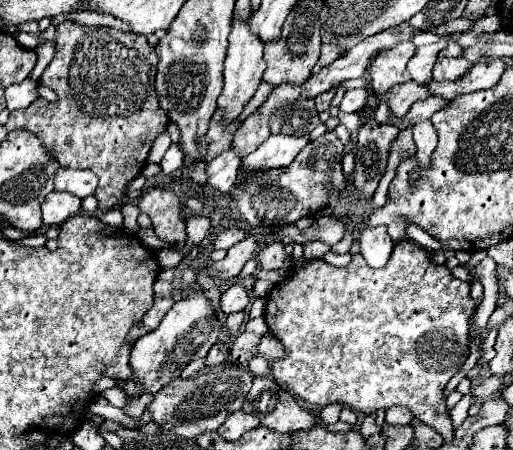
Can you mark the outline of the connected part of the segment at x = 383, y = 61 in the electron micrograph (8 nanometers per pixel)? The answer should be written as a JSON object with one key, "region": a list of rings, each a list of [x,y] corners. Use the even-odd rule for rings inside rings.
{"region":[[[402,42],[396,48],[380,52],[372,60],[368,74],[370,74],[370,86],[376,96],[384,96],[386,92],[390,92],[390,88],[410,82],[406,64],[414,54],[414,50],[416,46],[412,42]]]}

